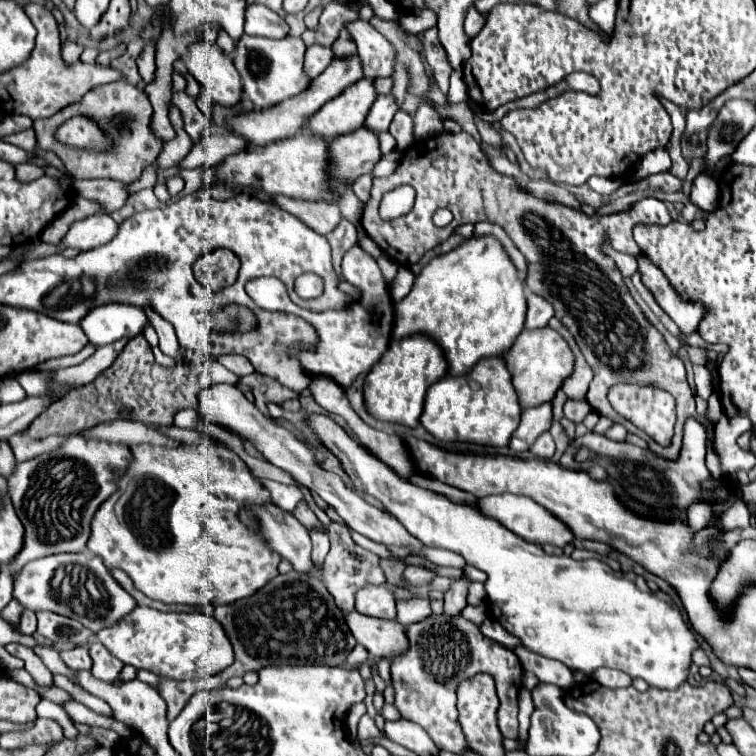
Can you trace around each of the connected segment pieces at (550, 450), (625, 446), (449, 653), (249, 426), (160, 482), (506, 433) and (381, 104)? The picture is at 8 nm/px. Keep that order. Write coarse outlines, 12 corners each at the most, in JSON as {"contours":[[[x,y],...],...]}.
{"contours":[[[542,433],[530,447],[536,457],[552,459],[556,447],[550,433]],[[688,419],[676,463],[598,433],[560,465],[610,477],[650,507],[688,509],[708,479],[706,431]],[[460,615],[406,627],[394,707],[438,749],[468,743],[458,683],[494,677],[498,727],[518,737],[522,667]],[[234,385],[202,390],[214,423],[318,493],[346,525],[382,545],[422,549],[394,515],[368,505],[292,431]],[[222,443],[134,445],[88,549],[166,604],[278,575]],[[480,359],[426,393],[444,443],[506,447],[522,407],[506,359]],[[392,93],[378,95],[372,105],[366,127],[388,131],[398,111]]]}

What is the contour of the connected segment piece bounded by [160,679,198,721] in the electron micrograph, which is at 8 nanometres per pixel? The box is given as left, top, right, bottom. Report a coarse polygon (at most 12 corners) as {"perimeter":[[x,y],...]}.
{"perimeter":[[162,679],[160,695],[172,721],[196,693],[196,683]]}

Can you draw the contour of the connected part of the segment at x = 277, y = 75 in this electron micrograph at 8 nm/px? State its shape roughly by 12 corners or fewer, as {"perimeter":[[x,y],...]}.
{"perimeter":[[244,35],[234,67],[258,111],[310,87],[304,41]]}

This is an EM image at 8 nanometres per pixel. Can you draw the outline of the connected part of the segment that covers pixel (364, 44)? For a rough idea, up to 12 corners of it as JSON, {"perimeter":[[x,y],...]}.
{"perimeter":[[366,21],[352,33],[364,77],[390,77],[396,65],[394,45]]}

